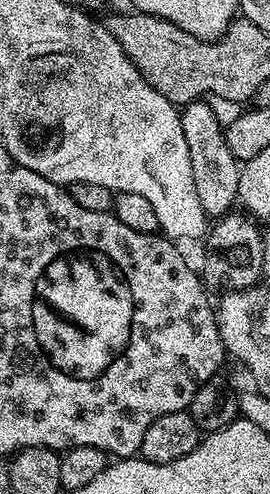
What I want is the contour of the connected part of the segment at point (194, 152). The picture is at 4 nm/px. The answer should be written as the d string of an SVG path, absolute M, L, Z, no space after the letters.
M197 101L187 104L180 111L182 133L186 137L186 145L190 149L190 169L194 169L194 185L198 189L198 199L202 201L202 209L209 217L227 215L237 206L238 183L241 160L230 153L230 145L226 145L224 136L225 124L220 123L216 111L208 101Z

